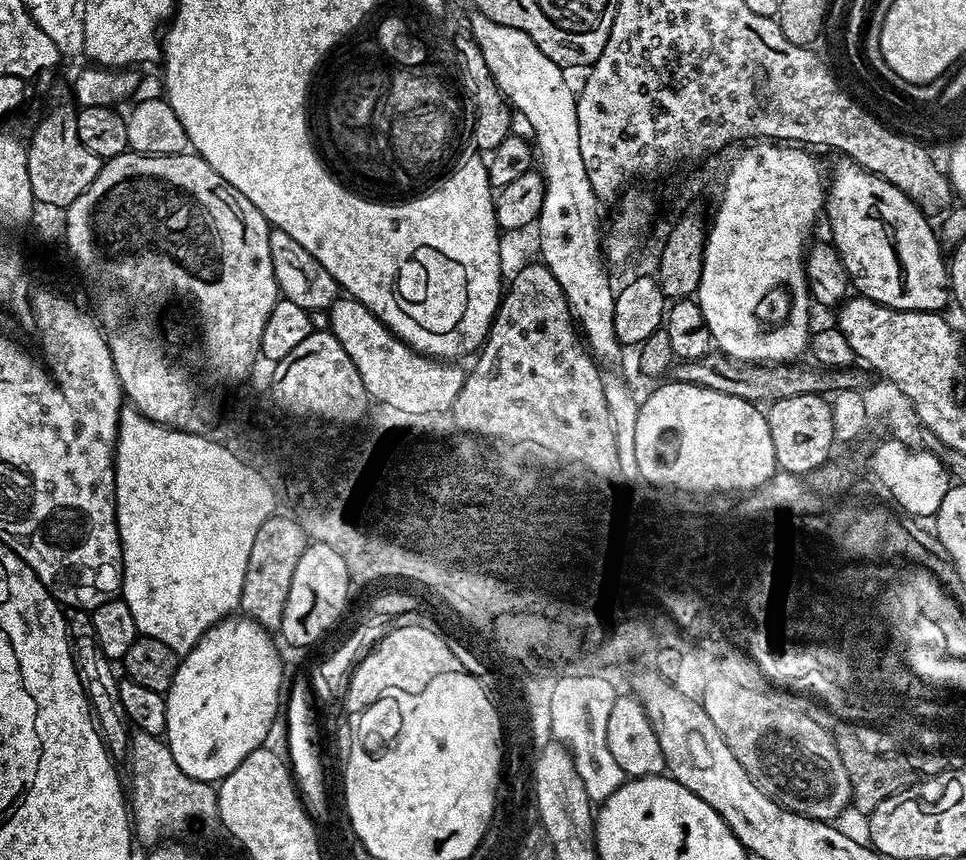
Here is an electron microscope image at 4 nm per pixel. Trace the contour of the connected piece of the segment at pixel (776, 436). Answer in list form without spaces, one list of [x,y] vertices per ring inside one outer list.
[[[811,392],[794,398],[773,400],[767,405],[766,415],[770,426],[770,442],[774,442],[777,469],[803,477],[830,460],[833,455],[832,444],[837,443],[837,438],[834,434],[832,406],[823,395]]]

